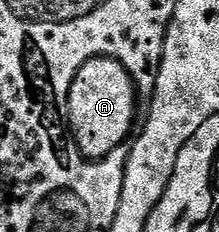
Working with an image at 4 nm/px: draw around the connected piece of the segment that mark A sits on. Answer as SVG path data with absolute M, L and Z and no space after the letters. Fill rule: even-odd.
M94 57L78 70L67 103L68 122L78 150L85 158L99 161L128 141L139 97L134 80L120 61L111 57Z

